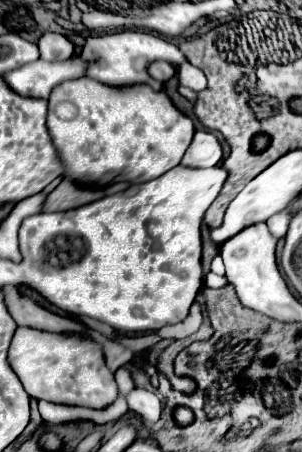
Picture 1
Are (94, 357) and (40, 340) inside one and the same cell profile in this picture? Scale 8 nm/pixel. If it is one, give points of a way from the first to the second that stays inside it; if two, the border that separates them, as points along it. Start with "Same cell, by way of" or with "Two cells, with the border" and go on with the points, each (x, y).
Same cell, by way of (67, 351)

